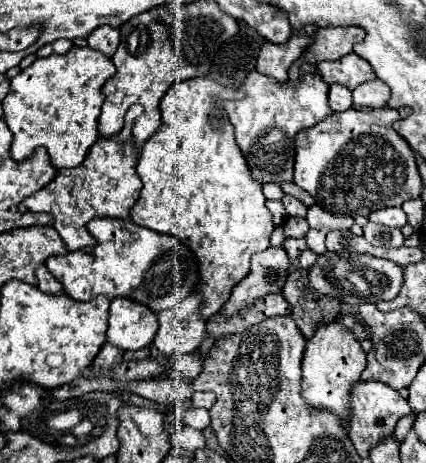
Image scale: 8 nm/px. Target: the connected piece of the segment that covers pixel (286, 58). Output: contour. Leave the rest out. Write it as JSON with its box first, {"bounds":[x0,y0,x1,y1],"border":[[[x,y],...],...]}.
{"bounds":[258,24,318,82],"border":[[[308,24],[302,32],[294,30],[288,42],[284,44],[274,44],[274,42],[264,42],[258,52],[258,72],[266,76],[274,76],[280,82],[288,80],[288,68],[292,66],[294,60],[300,58],[304,48],[310,44],[310,36],[318,30],[316,24]]]}

